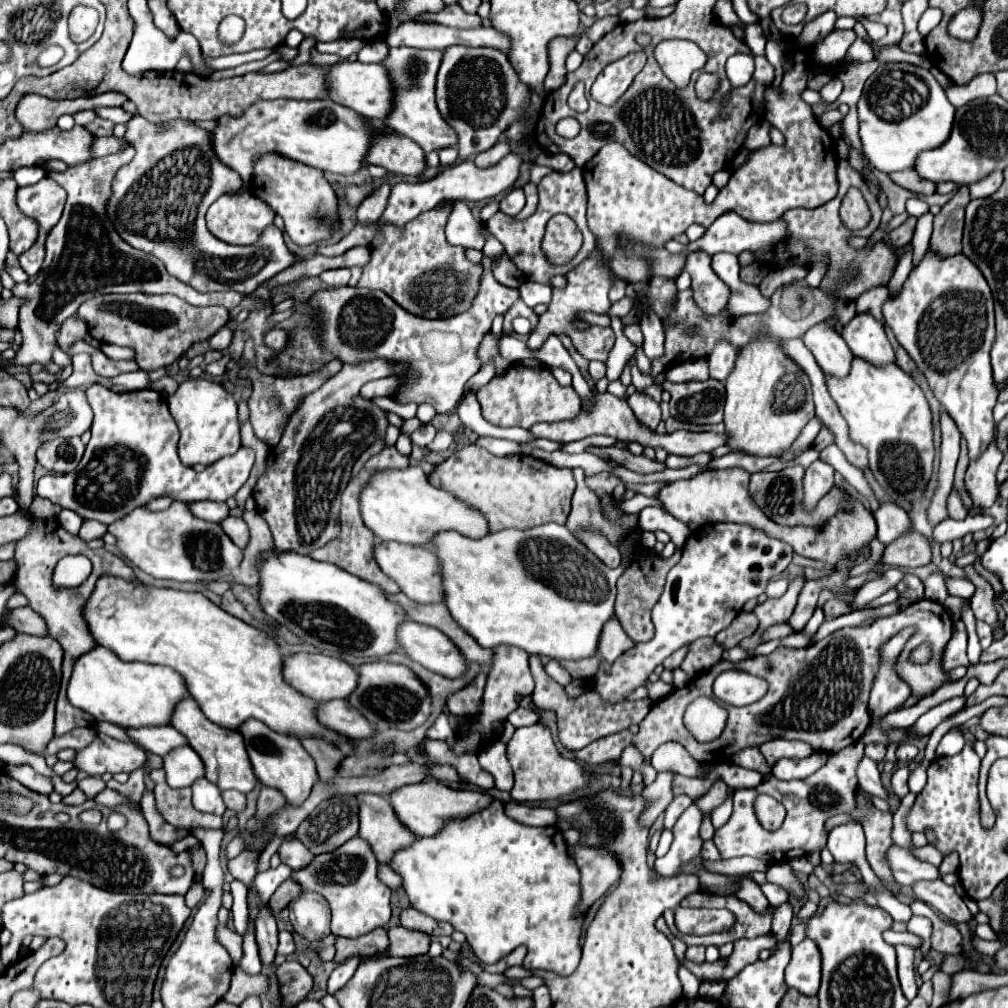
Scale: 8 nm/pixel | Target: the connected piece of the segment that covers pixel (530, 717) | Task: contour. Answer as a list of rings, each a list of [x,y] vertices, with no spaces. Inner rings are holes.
[[[519,707],[519,709],[515,709],[515,711],[507,717],[507,721],[509,721],[513,727],[531,725],[531,723],[537,723],[537,719],[539,719],[537,711],[535,711],[535,709],[529,709],[529,707]]]

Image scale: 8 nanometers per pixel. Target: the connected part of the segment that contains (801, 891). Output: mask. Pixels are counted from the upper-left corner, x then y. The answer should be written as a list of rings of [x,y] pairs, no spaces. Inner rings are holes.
[[[781,863],[781,865],[771,865],[767,871],[767,883],[779,883],[783,885],[789,893],[795,895],[805,895],[805,887],[799,883],[799,879],[793,875],[793,869],[789,867],[789,863]]]

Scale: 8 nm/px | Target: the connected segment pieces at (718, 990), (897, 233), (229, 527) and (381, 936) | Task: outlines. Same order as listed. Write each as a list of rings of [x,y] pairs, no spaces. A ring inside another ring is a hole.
[[[703,981],[699,985],[699,997],[717,1001],[725,993],[725,981]]]
[[[907,217],[907,221],[901,227],[897,227],[895,231],[891,231],[889,233],[891,247],[905,247],[907,243],[911,243],[913,233],[915,233],[915,223],[917,223],[915,217]]]
[[[227,517],[227,519],[221,521],[221,527],[237,547],[243,549],[247,545],[249,531],[247,531],[247,525],[245,525],[245,521],[241,517]]]
[[[375,929],[369,935],[361,935],[357,939],[345,939],[345,937],[337,937],[335,939],[335,963],[343,963],[347,957],[351,955],[359,955],[359,957],[371,957],[371,955],[379,955],[385,951],[385,947],[389,947],[389,939],[387,939],[387,931],[385,929]]]

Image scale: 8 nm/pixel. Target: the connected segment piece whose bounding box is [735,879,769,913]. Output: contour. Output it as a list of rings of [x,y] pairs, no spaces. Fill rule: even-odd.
[[[751,879],[739,881],[739,891],[737,891],[735,895],[737,895],[739,899],[743,899],[745,903],[753,905],[753,909],[759,911],[759,913],[769,907],[769,901],[767,901],[767,897],[763,895],[761,887],[759,887],[755,881],[751,881]]]

